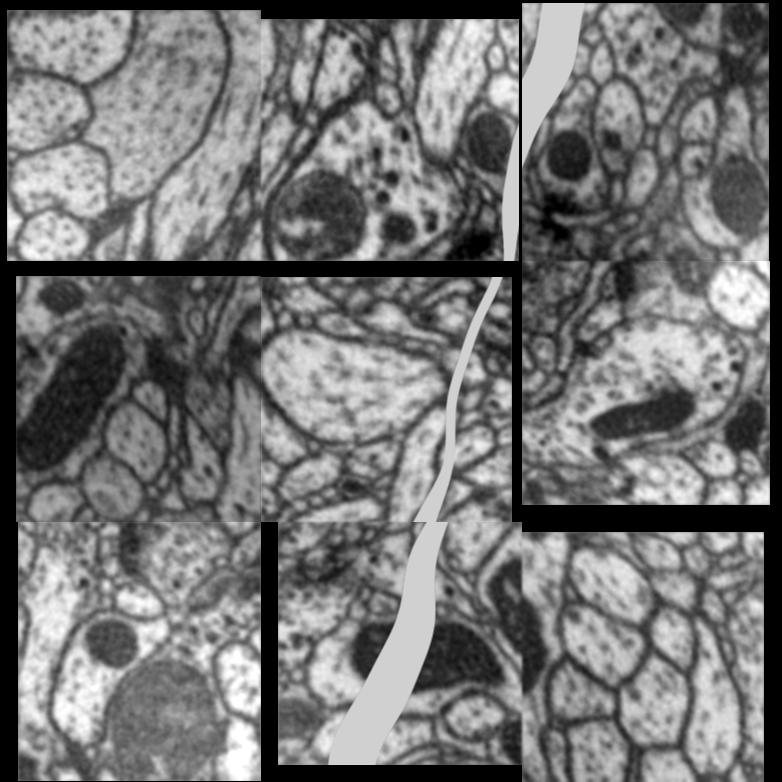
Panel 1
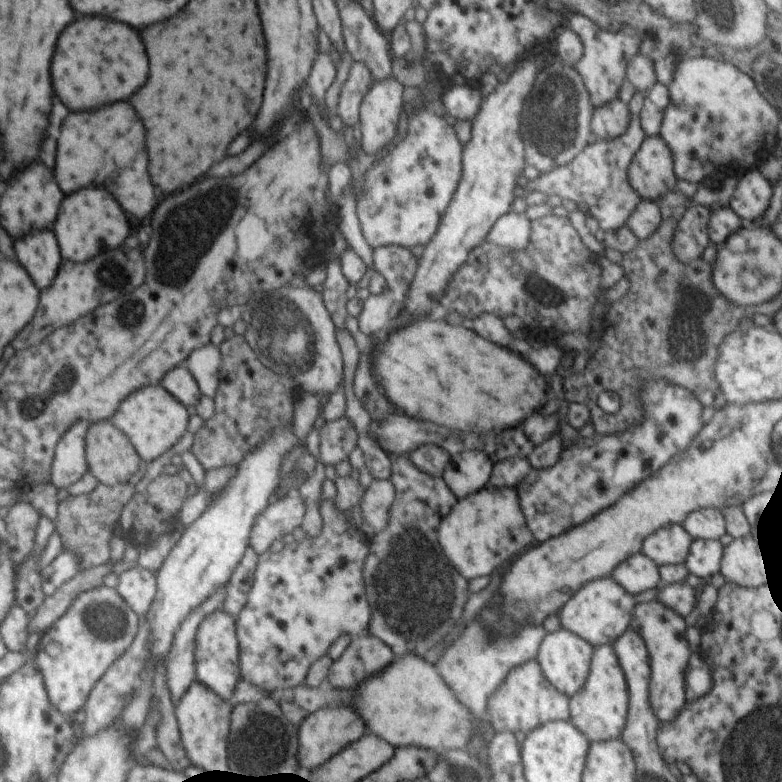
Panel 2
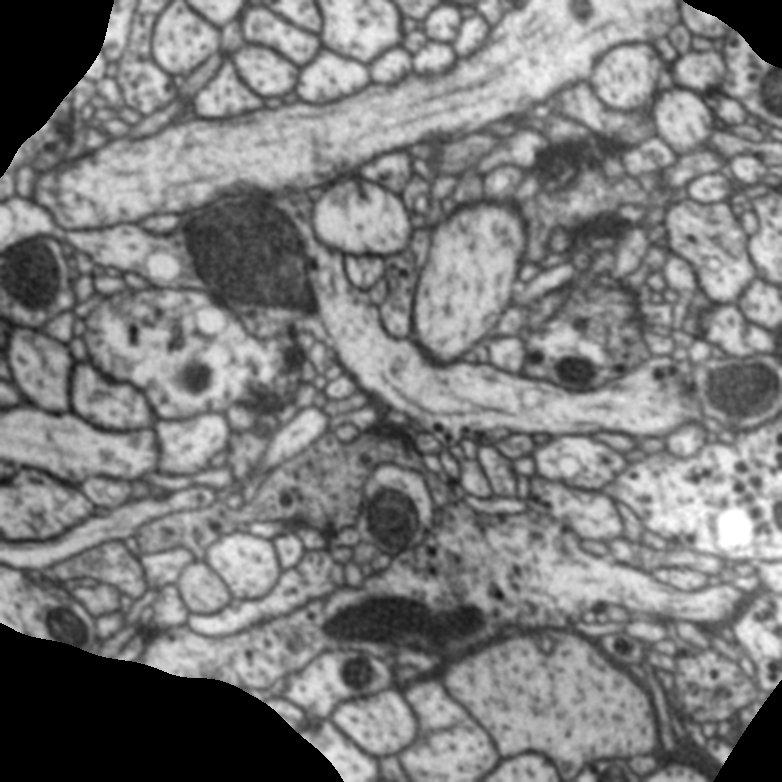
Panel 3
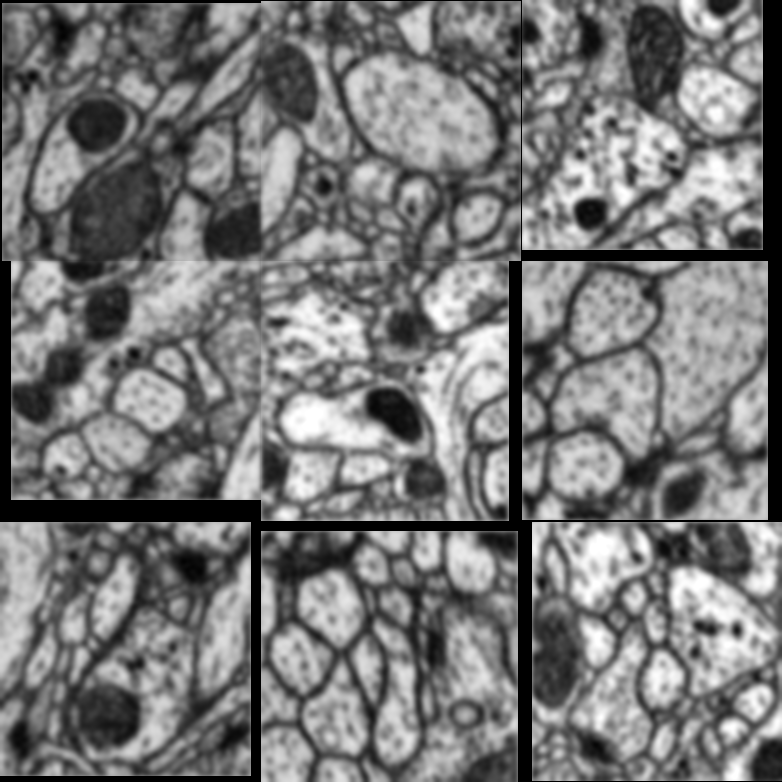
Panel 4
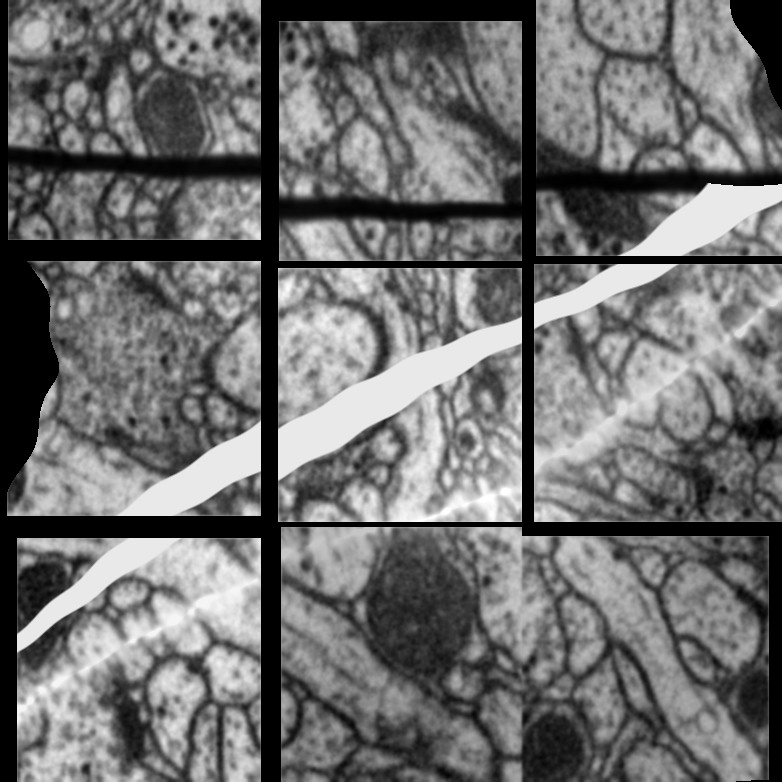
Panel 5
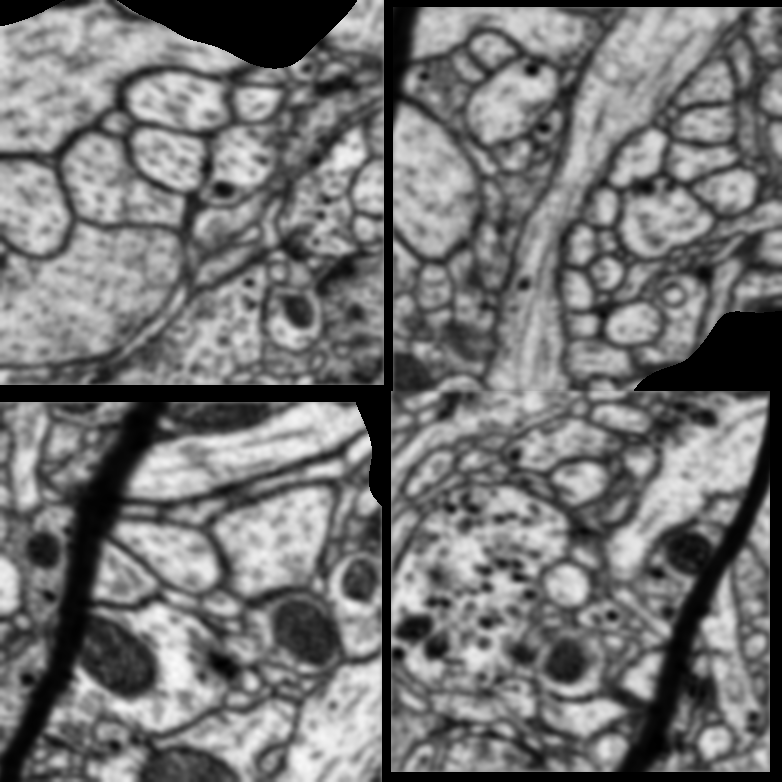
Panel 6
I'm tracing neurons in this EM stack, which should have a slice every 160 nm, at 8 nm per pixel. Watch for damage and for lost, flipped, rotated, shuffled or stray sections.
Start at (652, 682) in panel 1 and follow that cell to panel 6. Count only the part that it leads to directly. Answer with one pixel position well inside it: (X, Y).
(688, 163)

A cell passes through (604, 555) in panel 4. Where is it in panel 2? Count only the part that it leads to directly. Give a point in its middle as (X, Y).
(603, 67)

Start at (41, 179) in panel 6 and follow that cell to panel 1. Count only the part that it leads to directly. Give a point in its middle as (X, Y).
(42, 114)

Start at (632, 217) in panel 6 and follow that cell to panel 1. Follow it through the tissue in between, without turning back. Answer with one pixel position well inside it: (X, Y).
(714, 738)

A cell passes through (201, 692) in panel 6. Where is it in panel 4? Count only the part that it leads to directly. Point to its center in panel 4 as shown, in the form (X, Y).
(277, 342)

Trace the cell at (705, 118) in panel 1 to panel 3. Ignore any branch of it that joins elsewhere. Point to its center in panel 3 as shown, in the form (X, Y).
(748, 168)

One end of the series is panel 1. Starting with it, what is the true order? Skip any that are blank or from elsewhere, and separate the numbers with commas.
1, 4, 2, 5, 3, 6

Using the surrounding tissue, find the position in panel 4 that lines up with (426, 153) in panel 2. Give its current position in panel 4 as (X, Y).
(161, 663)

